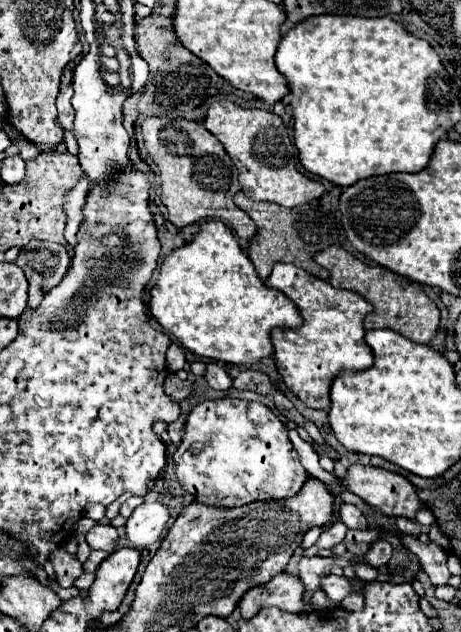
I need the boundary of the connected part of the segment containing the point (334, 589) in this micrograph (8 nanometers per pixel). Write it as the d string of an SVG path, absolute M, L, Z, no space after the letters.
M328 574L328 576L322 580L320 590L328 596L330 602L340 604L340 602L344 600L344 596L350 594L350 592L358 592L358 594L362 594L362 590L364 590L364 582L360 582L360 580L348 580L348 578L344 578L344 576Z

